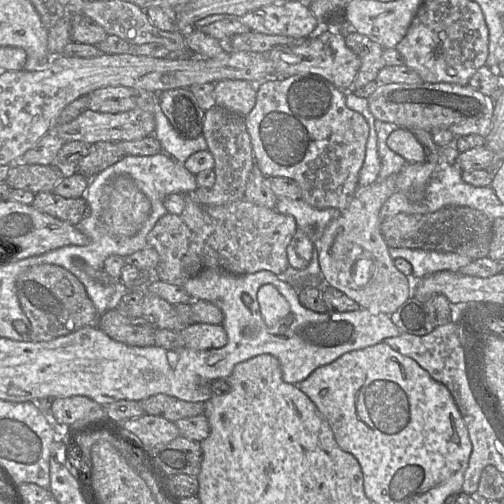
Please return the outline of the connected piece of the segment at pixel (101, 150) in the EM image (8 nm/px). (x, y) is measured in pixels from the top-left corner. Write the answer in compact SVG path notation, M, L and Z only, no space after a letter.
M103 141L90 145L89 153L77 164L77 172L90 179L126 156L118 142Z

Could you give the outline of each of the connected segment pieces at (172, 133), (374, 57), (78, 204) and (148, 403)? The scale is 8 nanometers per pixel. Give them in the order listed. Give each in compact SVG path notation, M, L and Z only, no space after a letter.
M159 104L156 106L154 116L156 121L154 135L160 141L163 152L169 154L180 163L184 164L196 152L208 150L208 145L203 134L195 139L184 139L179 136Z
M356 31L345 34L345 43L361 60L361 66L353 81L352 89L360 88L376 80L379 71L385 67L382 56L384 48Z
M54 192L36 194L32 206L74 226L90 215L90 207L84 197L64 198Z
M156 394L138 401L145 414L160 416L171 422L204 413L204 402L187 402L166 394Z

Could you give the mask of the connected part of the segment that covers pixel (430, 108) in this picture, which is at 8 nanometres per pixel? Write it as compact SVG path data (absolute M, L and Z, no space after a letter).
M447 82L382 84L367 99L375 119L397 124L401 128L422 129L429 133L449 130L456 137L479 134L485 138L491 131L494 100L468 84Z

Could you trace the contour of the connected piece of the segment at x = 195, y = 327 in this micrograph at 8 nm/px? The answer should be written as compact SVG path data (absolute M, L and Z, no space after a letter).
M193 323L181 330L184 347L193 350L221 348L228 338L221 324Z

